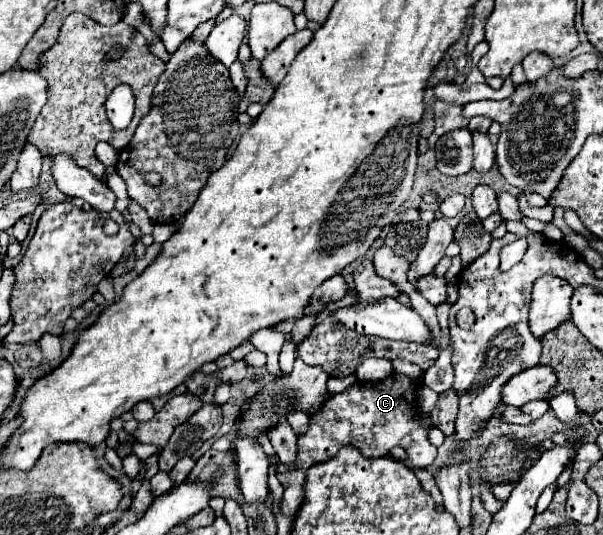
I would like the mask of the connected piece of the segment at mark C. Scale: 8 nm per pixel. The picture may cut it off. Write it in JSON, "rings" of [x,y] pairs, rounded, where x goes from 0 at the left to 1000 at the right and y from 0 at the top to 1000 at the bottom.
{"rings":[[[642,701],[635,712],[612,716],[592,712],[569,735],[549,738],[542,757],[529,764],[529,772],[516,776],[509,809],[496,813],[493,832],[493,865],[489,873],[459,873],[459,892],[473,910],[466,955],[476,966],[486,966],[502,940],[502,892],[512,873],[522,865],[546,862],[562,847],[569,832],[589,832],[605,854],[632,854],[642,850],[652,836],[665,832],[678,847],[678,865],[685,873],[711,873],[725,850],[725,836],[711,828],[711,802],[715,794],[701,783],[701,772],[692,757],[692,723],[698,720],[695,708],[678,708],[675,701]]]}

